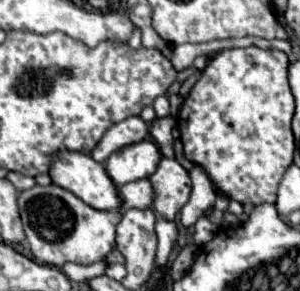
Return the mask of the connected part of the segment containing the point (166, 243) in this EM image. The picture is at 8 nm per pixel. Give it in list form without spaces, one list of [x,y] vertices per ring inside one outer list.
[[[159,217],[157,223],[155,223],[155,233],[157,233],[157,241],[159,241],[155,265],[165,265],[167,257],[171,253],[171,247],[173,247],[173,243],[177,239],[177,225],[175,225],[175,221]]]

